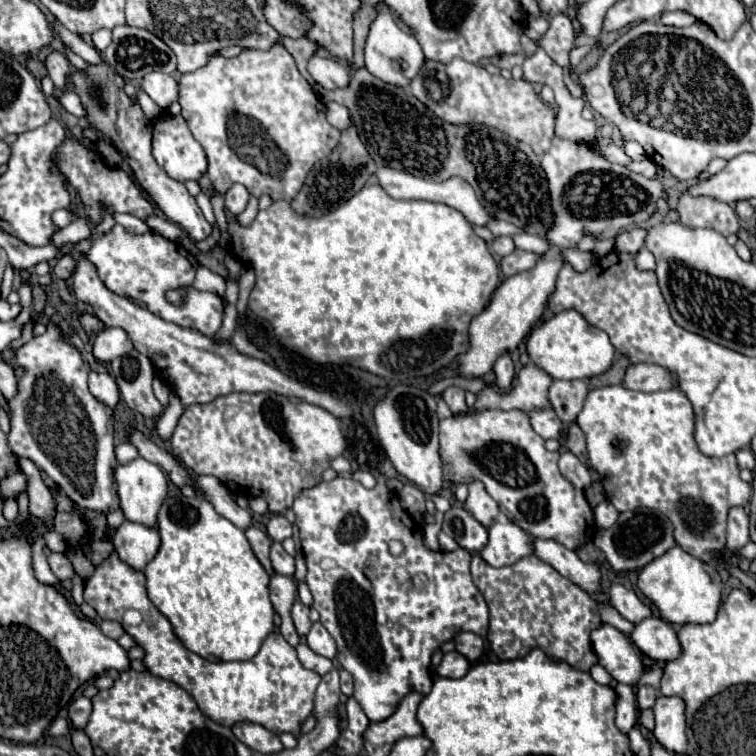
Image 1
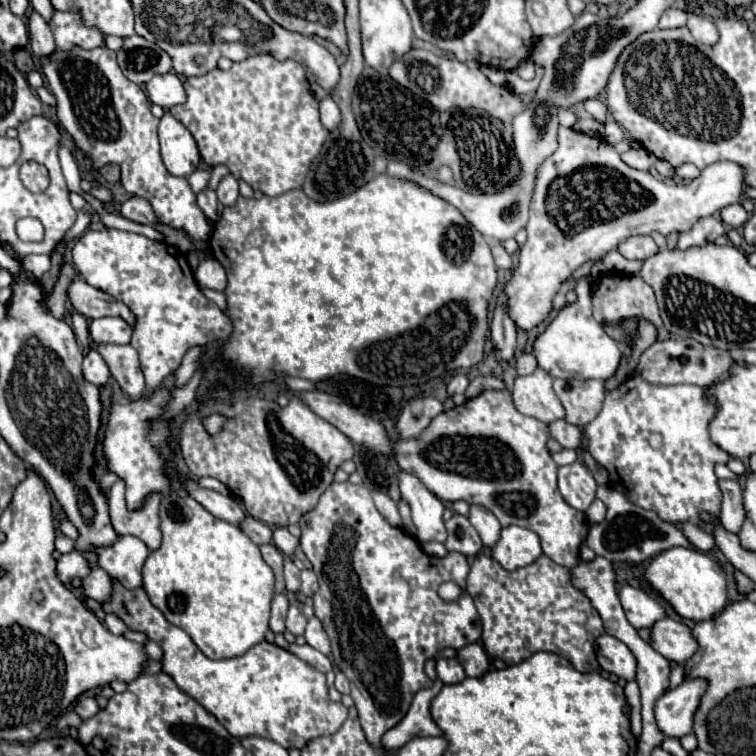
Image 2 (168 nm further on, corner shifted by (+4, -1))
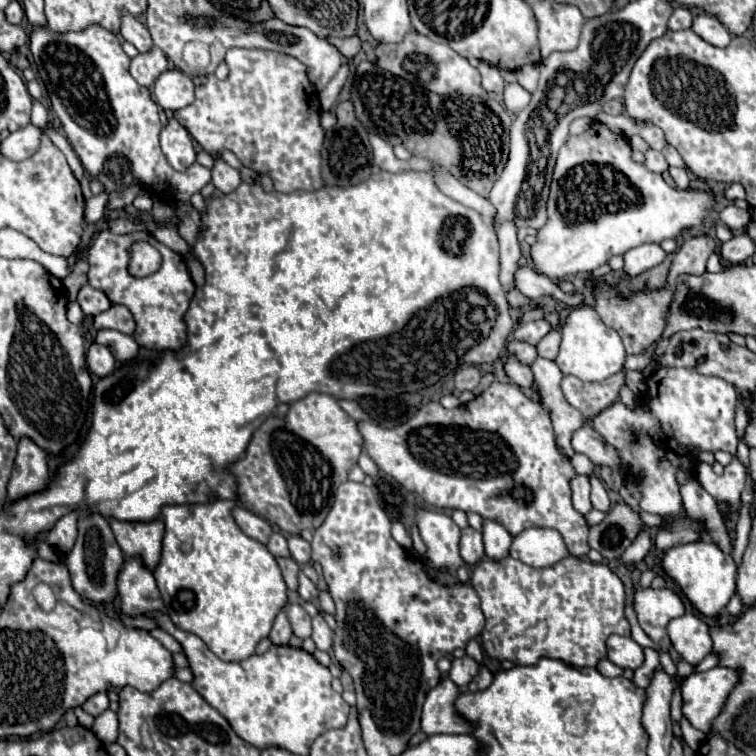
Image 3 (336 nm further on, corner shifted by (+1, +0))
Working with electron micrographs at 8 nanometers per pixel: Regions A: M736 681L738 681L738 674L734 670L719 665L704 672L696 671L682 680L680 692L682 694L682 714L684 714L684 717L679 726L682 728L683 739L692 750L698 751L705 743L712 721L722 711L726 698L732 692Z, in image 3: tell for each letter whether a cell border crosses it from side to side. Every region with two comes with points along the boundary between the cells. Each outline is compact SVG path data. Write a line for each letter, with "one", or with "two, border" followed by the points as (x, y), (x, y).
A: two, border (684, 717), (697, 729), (706, 733)

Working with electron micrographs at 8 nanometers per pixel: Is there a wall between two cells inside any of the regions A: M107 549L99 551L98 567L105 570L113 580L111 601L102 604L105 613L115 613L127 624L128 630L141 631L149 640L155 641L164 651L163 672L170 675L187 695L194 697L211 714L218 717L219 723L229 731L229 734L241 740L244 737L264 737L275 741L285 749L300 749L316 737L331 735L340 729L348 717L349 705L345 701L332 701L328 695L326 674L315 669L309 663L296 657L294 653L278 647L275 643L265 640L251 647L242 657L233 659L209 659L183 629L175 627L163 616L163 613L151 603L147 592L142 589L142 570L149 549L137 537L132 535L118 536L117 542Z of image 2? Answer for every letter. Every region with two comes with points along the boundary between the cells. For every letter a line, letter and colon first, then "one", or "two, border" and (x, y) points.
A: two, border (114, 580), (117, 580), (126, 588), (141, 588)

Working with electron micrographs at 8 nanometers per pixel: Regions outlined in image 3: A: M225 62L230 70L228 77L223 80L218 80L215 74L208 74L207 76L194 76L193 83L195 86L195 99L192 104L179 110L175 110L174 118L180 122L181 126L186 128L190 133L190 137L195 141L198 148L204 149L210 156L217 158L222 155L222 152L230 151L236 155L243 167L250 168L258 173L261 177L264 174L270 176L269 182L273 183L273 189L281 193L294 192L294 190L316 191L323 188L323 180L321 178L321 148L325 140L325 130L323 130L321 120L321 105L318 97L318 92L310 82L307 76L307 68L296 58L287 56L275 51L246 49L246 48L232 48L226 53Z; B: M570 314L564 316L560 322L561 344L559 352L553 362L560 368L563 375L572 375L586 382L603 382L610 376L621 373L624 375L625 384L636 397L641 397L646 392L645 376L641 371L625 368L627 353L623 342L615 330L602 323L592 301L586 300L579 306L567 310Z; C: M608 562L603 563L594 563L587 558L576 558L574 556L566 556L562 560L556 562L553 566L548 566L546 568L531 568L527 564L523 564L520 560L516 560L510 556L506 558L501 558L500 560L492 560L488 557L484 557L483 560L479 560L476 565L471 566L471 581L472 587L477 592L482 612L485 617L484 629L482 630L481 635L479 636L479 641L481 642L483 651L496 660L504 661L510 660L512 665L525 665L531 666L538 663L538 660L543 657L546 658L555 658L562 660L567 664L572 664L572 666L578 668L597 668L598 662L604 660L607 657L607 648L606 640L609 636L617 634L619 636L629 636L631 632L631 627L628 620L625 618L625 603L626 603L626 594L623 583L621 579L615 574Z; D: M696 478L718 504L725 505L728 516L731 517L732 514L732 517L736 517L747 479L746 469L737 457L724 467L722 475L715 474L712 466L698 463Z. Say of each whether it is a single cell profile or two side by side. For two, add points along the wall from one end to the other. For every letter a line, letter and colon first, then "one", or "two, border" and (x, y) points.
A: one
B: one
C: one
D: one

